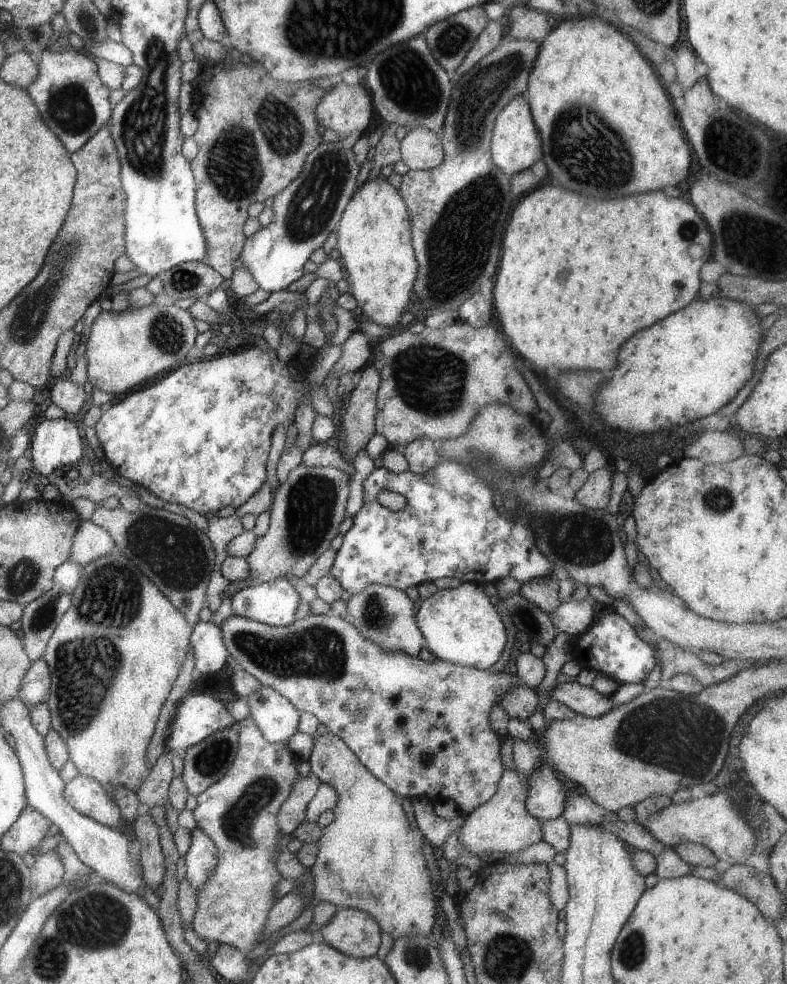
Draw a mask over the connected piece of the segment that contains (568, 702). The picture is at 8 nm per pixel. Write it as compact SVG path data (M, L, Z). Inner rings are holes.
M576 681L556 684L549 696L551 700L564 704L575 714L591 718L601 716L613 707L610 697L601 696L593 688L581 686Z

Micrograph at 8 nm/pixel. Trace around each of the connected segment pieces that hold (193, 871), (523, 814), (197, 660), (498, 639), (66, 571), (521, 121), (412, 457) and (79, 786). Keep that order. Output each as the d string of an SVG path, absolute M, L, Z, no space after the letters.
M199 828L190 831L190 845L184 854L184 862L186 868L184 878L197 895L199 888L203 888L207 876L211 876L211 870L217 864L215 844Z
M503 769L495 794L475 810L459 818L457 842L474 856L481 856L481 854L489 856L499 852L515 854L530 844L541 841L542 822L529 816L525 810L526 796L527 786L521 784L519 776L511 770Z
M198 621L192 627L189 646L193 652L193 673L196 676L217 672L226 663L228 652L223 646L219 627Z
M462 582L456 588L436 590L425 600L420 600L415 605L414 618L419 632L425 639L424 644L437 659L465 666L465 668L489 669L501 656L506 644L505 628L496 606L489 602L489 588L481 584Z
M66 559L54 570L53 586L45 594L24 605L20 620L20 628L23 631L23 640L21 642L23 642L23 650L25 650L25 654L27 654L27 658L31 663L42 656L49 636L55 630L63 614L67 612L67 608L71 606L71 597L75 586L79 582L81 567L82 565L77 564L77 562Z
M520 93L515 96L513 100L501 108L495 117L489 154L491 154L493 166L509 177L516 172L529 168L533 162L542 158L541 140L524 94Z
M417 438L400 448L400 451L413 474L425 474L441 461L436 448L437 444L434 441Z
M75 775L64 783L63 798L67 804L83 816L114 828L120 822L119 808L103 787L91 777Z

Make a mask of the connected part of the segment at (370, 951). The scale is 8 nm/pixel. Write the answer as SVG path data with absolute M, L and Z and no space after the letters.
M339 908L319 932L325 943L347 956L373 957L379 948L378 924L357 909Z

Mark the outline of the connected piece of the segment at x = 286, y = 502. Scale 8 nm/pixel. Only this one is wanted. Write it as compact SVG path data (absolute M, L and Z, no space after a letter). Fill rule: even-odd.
M302 463L294 466L273 494L267 532L256 537L254 549L245 558L251 572L245 580L229 583L222 596L231 598L234 592L270 580L302 577L338 533L337 527L345 518L349 479L348 474L336 468L307 468Z

